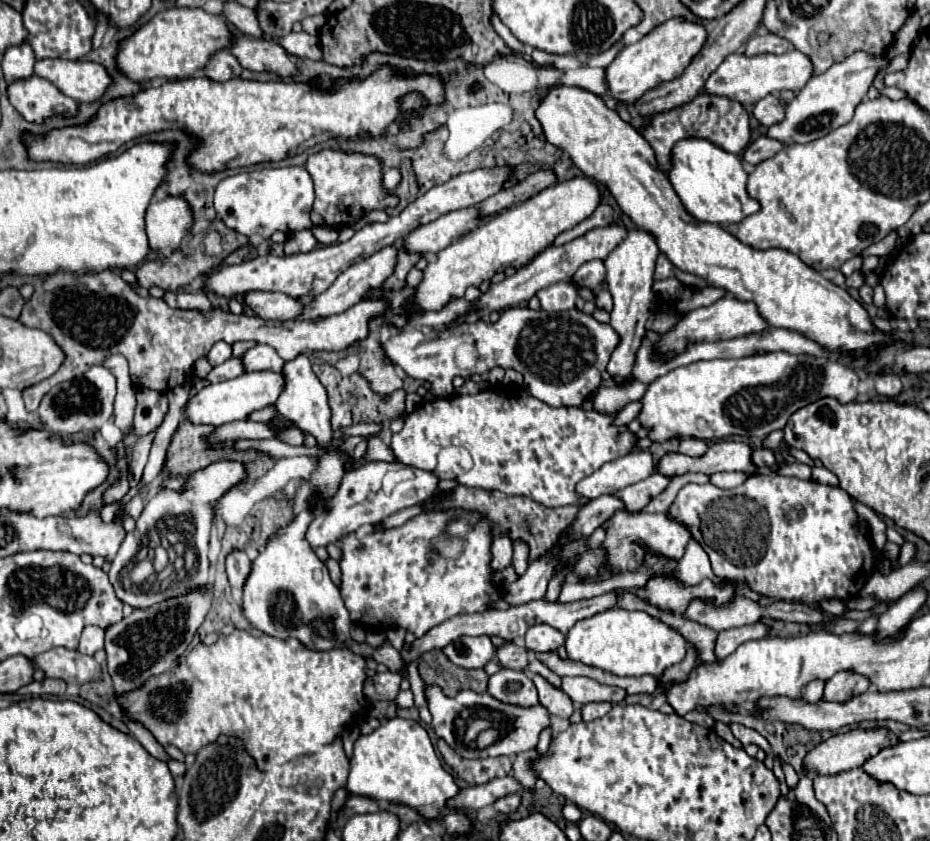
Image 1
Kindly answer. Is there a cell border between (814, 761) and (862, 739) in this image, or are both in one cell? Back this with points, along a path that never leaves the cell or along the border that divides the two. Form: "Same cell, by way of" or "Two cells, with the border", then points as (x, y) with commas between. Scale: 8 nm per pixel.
Same cell, by way of (837, 746)

